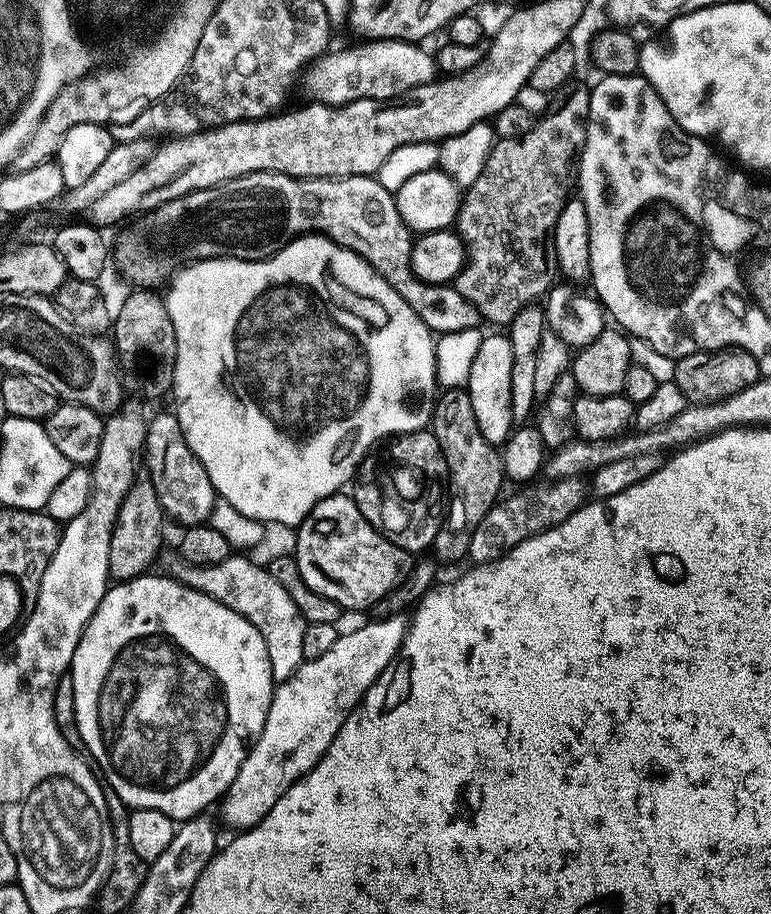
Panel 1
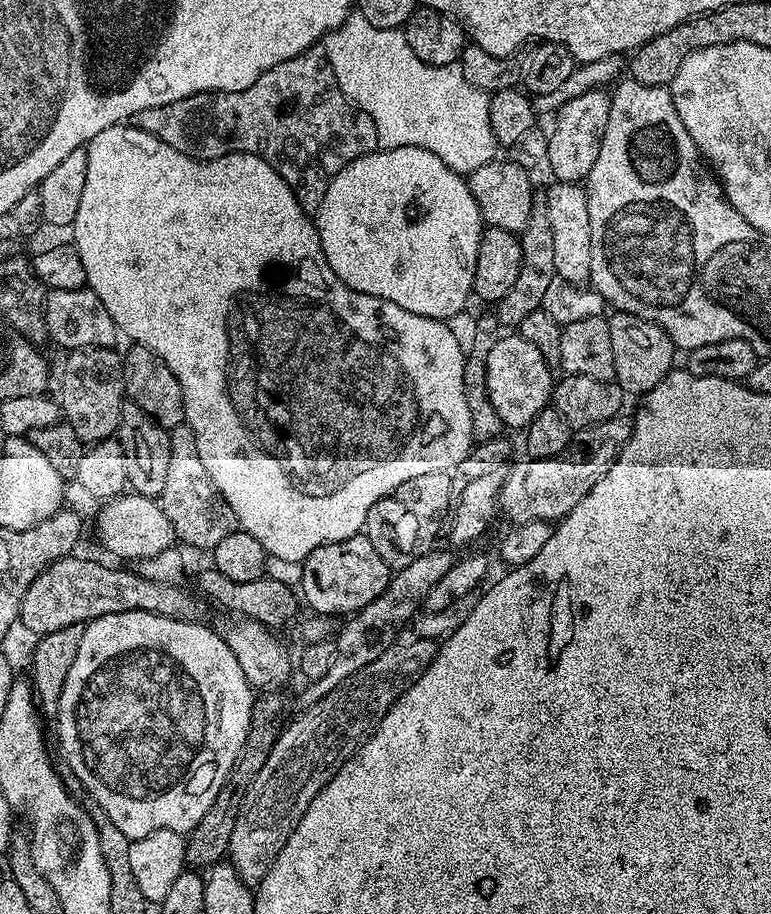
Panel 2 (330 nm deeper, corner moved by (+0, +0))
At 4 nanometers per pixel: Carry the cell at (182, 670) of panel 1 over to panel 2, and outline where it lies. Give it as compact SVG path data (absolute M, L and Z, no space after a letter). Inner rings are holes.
M142 610L106 614L97 620L89 620L84 625L74 666L70 666L70 674L66 674L66 686L62 686L60 701L56 703L56 736L60 739L60 752L64 755L69 770L80 779L81 786L104 811L103 819L114 822L114 826L118 826L118 830L122 830L130 842L146 838L146 834L154 834L154 830L174 830L187 834L194 826L198 826L198 822L202 822L202 814L210 810L214 798L218 798L218 790L222 790L230 770L236 765L236 759L240 757L240 751L246 742L246 734L250 730L254 689L246 682L246 674L242 674L242 666L238 666L238 658L234 658L234 650L230 650L223 635L200 623L166 618Z

